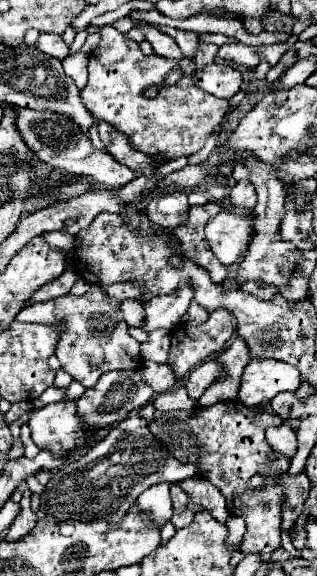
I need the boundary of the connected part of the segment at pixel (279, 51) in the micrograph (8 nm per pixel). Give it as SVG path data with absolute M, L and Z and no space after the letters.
M291 34L288 40L283 43L262 47L258 53L260 60L268 62L271 66L276 65L284 52L290 49L297 40L297 36Z

